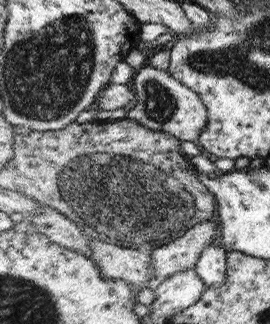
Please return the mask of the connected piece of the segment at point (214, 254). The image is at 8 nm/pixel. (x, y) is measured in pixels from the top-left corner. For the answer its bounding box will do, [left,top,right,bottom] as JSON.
[197,241,227,287]

